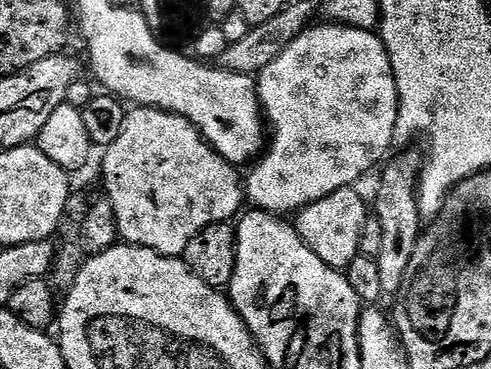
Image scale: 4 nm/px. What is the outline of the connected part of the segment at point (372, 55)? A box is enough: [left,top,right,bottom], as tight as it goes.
[246,23,398,214]

